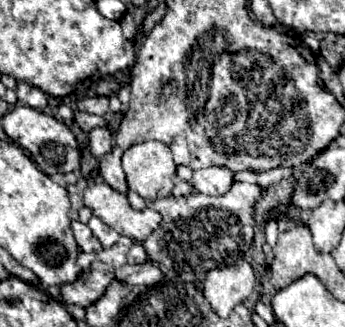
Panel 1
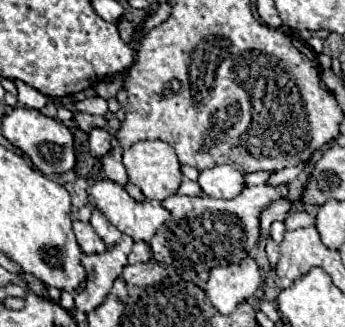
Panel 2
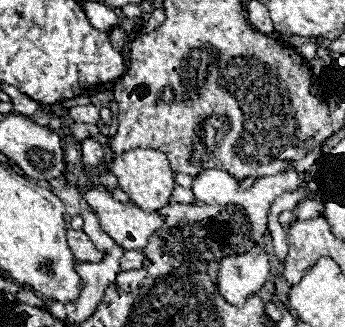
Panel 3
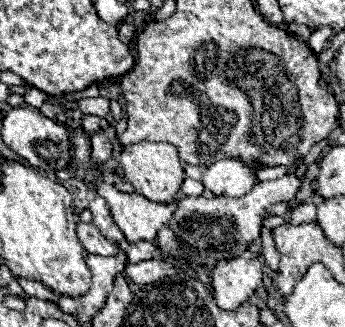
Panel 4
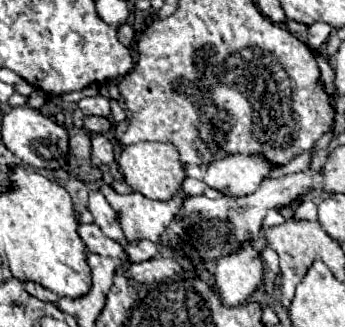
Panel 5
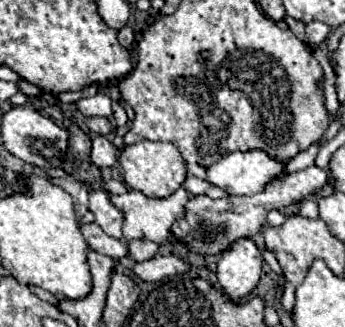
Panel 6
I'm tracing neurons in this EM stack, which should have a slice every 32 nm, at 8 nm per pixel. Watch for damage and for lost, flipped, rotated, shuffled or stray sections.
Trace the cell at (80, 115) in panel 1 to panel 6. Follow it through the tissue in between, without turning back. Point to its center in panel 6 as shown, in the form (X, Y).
(102, 126)

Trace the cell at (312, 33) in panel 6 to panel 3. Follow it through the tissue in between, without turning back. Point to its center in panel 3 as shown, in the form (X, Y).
(308, 51)

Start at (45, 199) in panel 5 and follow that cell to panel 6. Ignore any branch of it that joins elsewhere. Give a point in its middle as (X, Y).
(40, 240)

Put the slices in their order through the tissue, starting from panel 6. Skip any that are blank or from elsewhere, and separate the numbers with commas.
6, 5, 4, 3, 2, 1

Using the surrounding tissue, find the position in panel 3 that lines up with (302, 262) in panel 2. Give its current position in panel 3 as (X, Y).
(310, 254)

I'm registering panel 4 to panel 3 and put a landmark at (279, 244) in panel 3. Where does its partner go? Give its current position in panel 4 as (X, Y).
(271, 252)

